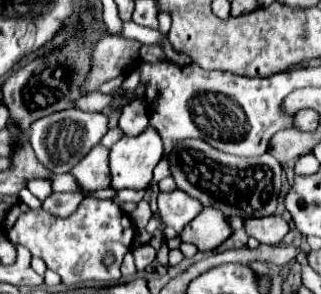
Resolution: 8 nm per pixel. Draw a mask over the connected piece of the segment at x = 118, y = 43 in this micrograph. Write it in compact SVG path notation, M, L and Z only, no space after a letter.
M102 36L96 42L94 50L94 68L90 72L90 80L84 86L88 92L98 90L106 80L116 78L124 72L126 64L138 58L138 42L128 40L124 36Z

